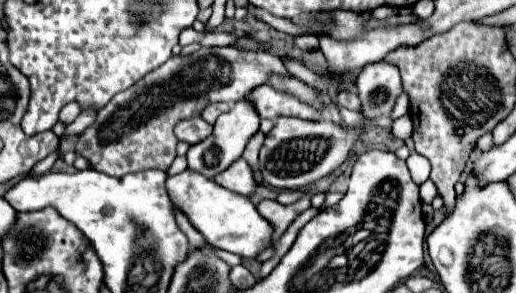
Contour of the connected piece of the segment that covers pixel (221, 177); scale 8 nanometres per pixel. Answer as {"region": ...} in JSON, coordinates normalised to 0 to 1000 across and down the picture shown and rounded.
{"region":[[[473,543],[453,549],[442,577],[422,590],[415,604],[415,618],[453,659],[465,659],[465,666],[484,666],[496,652],[496,618],[492,618],[488,577],[484,577],[484,563],[477,563]]]}

